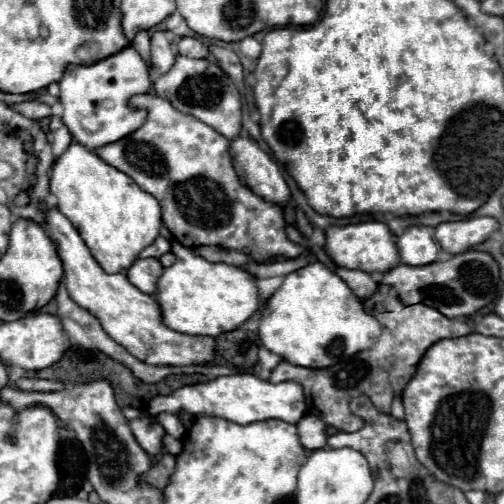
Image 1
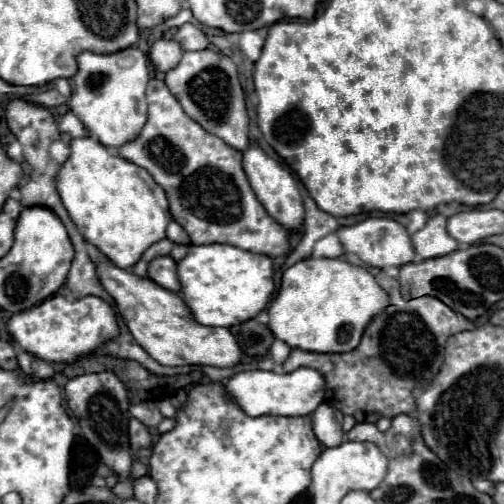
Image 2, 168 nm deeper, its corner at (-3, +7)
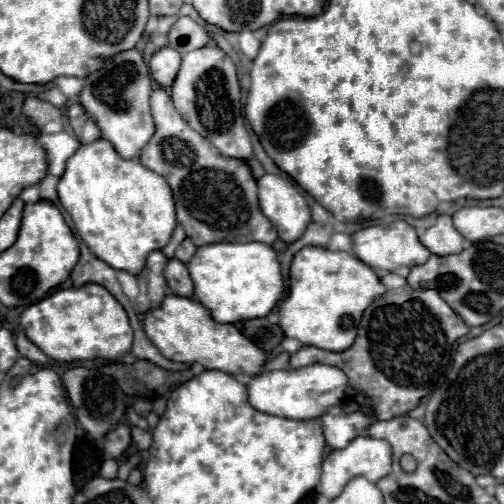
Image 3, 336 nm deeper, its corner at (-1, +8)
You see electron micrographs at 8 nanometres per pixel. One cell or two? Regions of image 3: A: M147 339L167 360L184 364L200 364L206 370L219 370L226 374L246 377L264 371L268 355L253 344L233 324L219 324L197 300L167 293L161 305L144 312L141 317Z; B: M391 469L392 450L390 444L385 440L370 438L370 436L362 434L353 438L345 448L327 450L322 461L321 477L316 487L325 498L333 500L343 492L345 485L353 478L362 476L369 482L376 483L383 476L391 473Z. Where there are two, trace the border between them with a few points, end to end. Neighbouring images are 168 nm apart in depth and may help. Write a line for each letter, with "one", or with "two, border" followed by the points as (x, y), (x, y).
A: one
B: one

